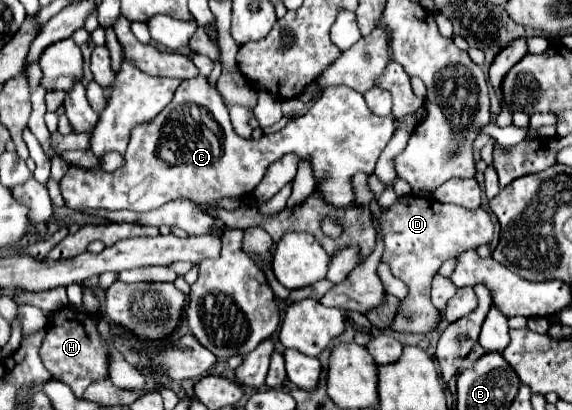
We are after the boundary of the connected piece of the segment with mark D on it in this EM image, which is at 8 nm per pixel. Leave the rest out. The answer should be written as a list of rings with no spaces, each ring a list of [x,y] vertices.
[[[403,195],[391,207],[383,209],[377,201],[369,205],[373,219],[377,219],[377,233],[383,237],[383,257],[381,263],[391,267],[393,277],[401,279],[409,293],[399,303],[395,313],[395,321],[391,321],[389,329],[395,333],[431,333],[441,325],[441,311],[431,303],[431,279],[439,271],[439,267],[467,249],[475,249],[477,245],[487,245],[493,237],[493,223],[485,209],[465,209],[457,205],[439,203],[435,199]]]

